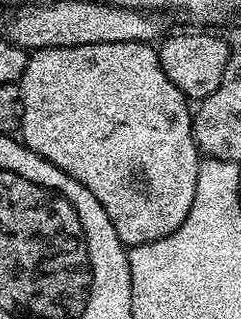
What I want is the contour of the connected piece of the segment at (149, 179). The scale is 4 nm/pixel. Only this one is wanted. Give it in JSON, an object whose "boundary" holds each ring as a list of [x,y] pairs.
{"boundary":[[[102,42],[86,46],[37,48],[29,55],[26,70],[18,83],[24,107],[18,129],[22,143],[32,152],[37,152],[44,160],[49,160],[54,166],[58,166],[67,176],[74,178],[82,186],[86,186],[86,190],[90,190],[90,194],[98,198],[102,210],[106,210],[106,218],[110,218],[118,238],[125,246],[145,244],[154,242],[158,238],[166,238],[166,234],[178,230],[178,226],[186,222],[186,214],[190,214],[190,206],[194,202],[198,170],[202,163],[202,153],[196,146],[194,135],[194,112],[190,107],[188,97],[184,96],[182,90],[178,90],[178,86],[174,86],[174,82],[170,82],[170,78],[166,76],[159,51],[151,43]]]}

